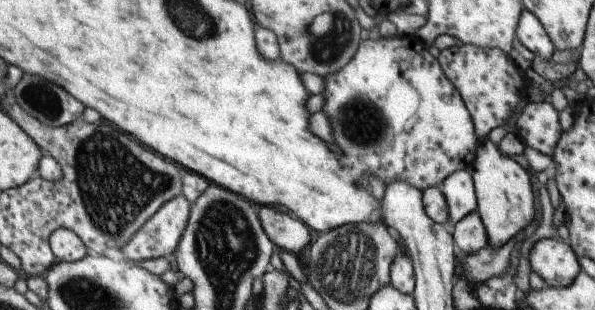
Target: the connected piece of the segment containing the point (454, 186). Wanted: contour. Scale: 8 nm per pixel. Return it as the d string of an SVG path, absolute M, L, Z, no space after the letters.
M455 171L443 184L438 186L447 202L448 221L455 225L469 212L475 210L477 200L473 189L473 180L469 171Z

